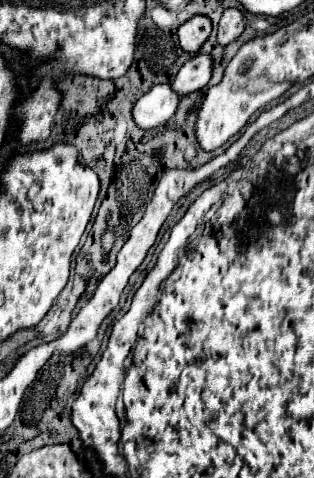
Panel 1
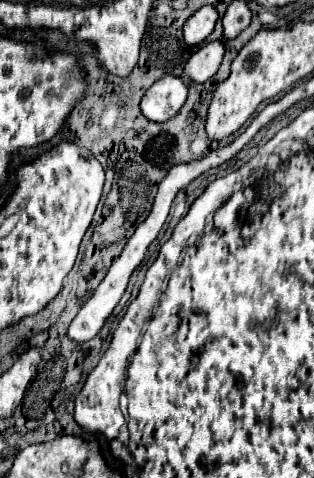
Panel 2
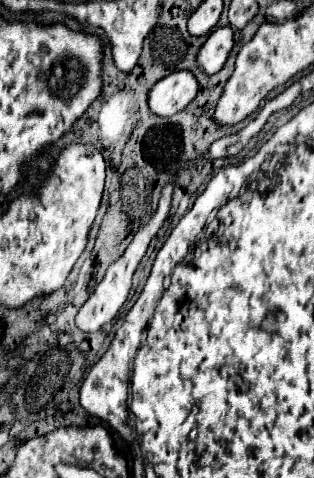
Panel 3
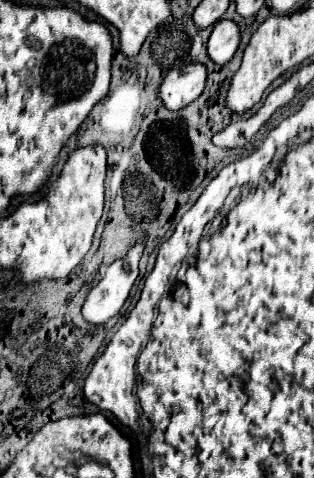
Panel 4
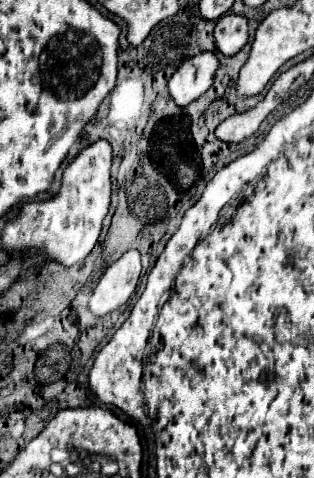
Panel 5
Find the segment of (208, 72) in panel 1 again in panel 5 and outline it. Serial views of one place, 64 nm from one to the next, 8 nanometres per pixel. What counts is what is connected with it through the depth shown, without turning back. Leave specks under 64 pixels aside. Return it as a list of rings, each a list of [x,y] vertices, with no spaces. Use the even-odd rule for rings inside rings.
[[[224,14],[218,18],[216,30],[216,50],[220,54],[236,54],[248,42],[248,18],[242,14]]]

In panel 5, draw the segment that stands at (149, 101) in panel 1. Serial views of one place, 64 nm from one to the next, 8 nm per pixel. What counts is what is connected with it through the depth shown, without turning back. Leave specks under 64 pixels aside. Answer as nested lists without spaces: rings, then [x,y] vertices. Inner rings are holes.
[[[216,50],[200,52],[188,58],[170,78],[170,96],[178,106],[186,106],[200,98],[212,84],[216,70],[220,66],[220,56]]]

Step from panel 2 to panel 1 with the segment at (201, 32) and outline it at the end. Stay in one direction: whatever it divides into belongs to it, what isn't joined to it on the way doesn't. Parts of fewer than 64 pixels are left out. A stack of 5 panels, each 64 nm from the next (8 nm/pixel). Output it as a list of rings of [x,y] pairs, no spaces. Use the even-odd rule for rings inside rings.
[[[196,14],[190,20],[186,20],[180,28],[178,28],[178,36],[180,36],[180,46],[190,52],[196,54],[200,50],[200,46],[206,42],[206,38],[212,32],[212,22],[208,16],[204,14]]]

